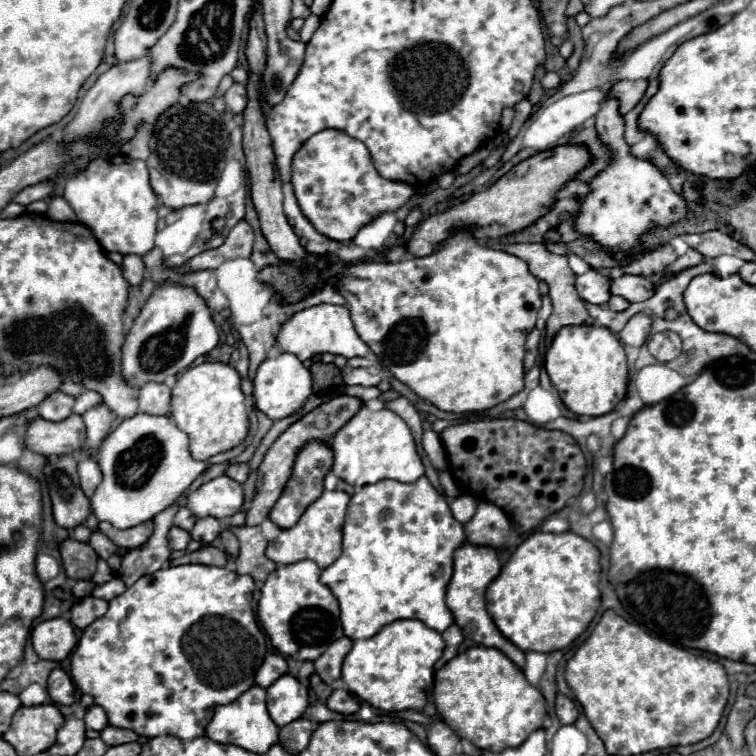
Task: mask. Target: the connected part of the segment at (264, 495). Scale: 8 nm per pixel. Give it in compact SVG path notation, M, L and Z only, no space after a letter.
M336 396L332 398L330 402L324 402L320 404L318 408L314 408L312 412L308 412L306 416L302 416L298 422L294 422L272 446L270 450L266 452L260 468L258 468L258 484L256 484L256 496L252 500L252 506L248 510L248 520L246 524L248 526L254 526L254 524L262 524L262 520L268 518L272 506L276 504L276 500L280 498L290 474L292 474L292 466L294 466L294 460L296 460L296 454L298 450L308 444L308 442L328 442L358 410L362 408L362 400L354 398L354 396Z

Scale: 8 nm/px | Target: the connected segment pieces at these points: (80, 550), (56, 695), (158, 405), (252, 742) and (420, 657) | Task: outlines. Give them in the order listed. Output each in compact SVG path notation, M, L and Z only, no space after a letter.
M68 538L60 544L60 556L62 556L64 570L66 570L68 578L90 580L94 576L98 556L88 544Z
M54 668L48 678L48 694L54 704L70 706L74 702L74 684L62 668Z
M148 382L140 388L138 402L144 414L170 414L170 388L166 384Z
M252 686L246 690L236 702L230 702L226 706L218 706L212 722L206 728L206 736L216 742L230 742L244 750L264 754L278 742L278 726L272 722L268 710L266 710L266 690L260 686Z
M396 620L388 626L384 626L378 634L366 640L356 640L348 656L342 664L342 680L348 684L348 690L356 694L360 700L372 704L374 708L386 710L386 712L400 712L400 710L424 710L428 702L428 692L432 688L432 672L434 662L444 652L444 640L440 632L424 626L420 620Z

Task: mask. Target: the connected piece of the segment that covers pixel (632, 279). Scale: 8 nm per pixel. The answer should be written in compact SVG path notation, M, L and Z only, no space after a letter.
M620 276L612 280L612 294L626 298L628 302L644 302L654 296L654 282L646 276Z

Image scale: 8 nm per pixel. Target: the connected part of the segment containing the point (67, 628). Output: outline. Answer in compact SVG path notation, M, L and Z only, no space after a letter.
M52 618L52 620L40 622L32 630L32 644L40 658L60 662L76 646L74 626L66 618Z

